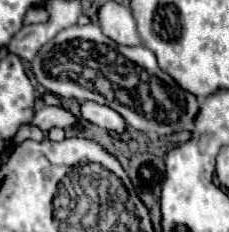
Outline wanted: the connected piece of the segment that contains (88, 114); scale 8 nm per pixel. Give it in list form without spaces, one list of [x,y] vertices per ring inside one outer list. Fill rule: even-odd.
[[[80,101],[80,115],[82,119],[116,133],[122,133],[126,125],[126,121],[114,109],[100,103],[92,103],[92,101]]]

